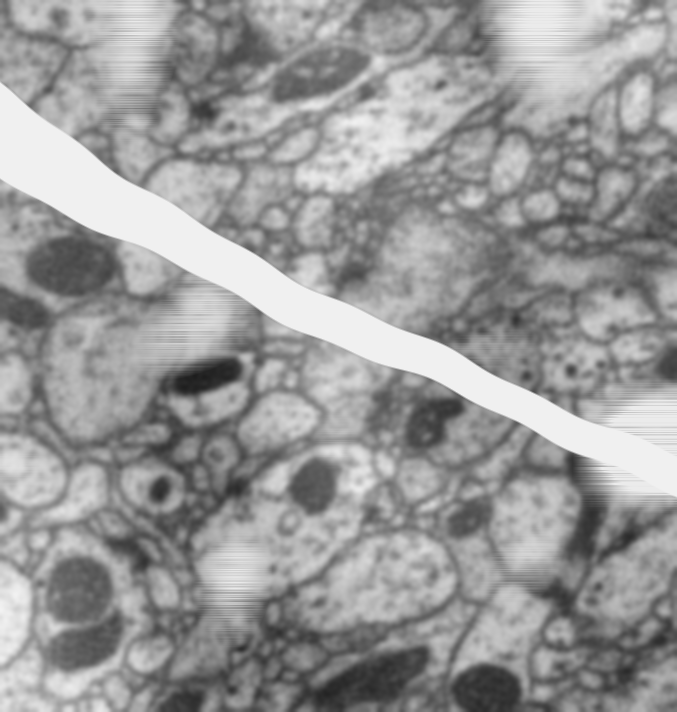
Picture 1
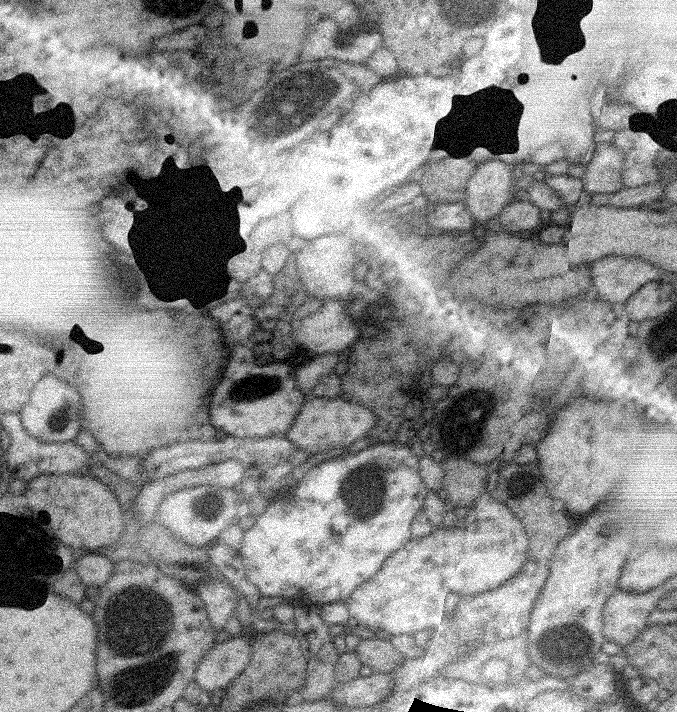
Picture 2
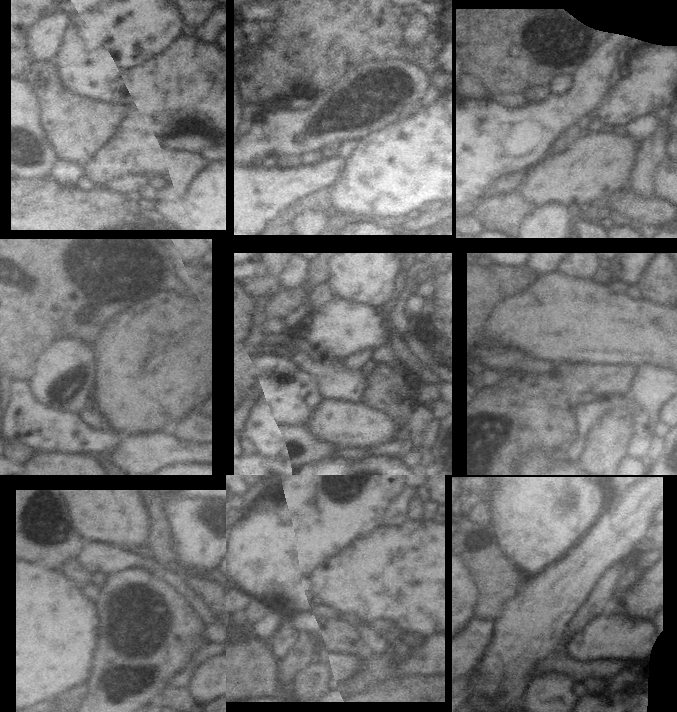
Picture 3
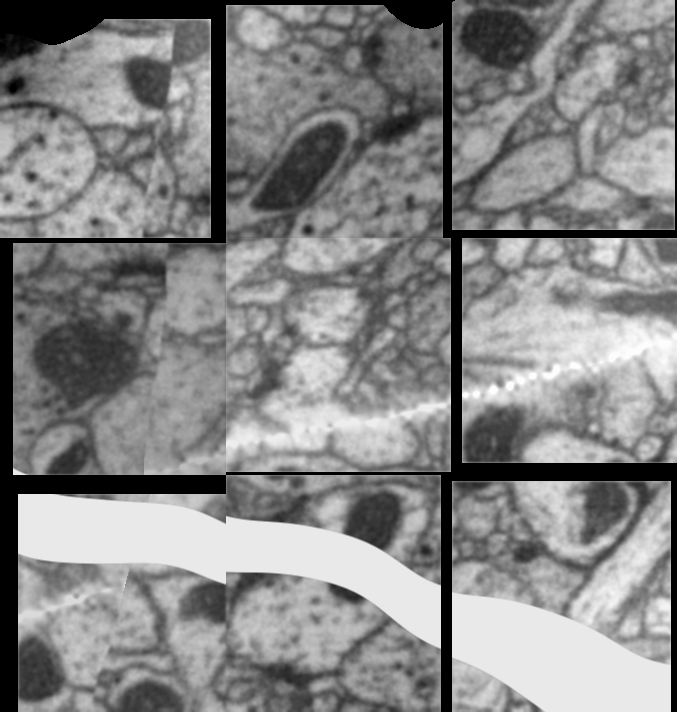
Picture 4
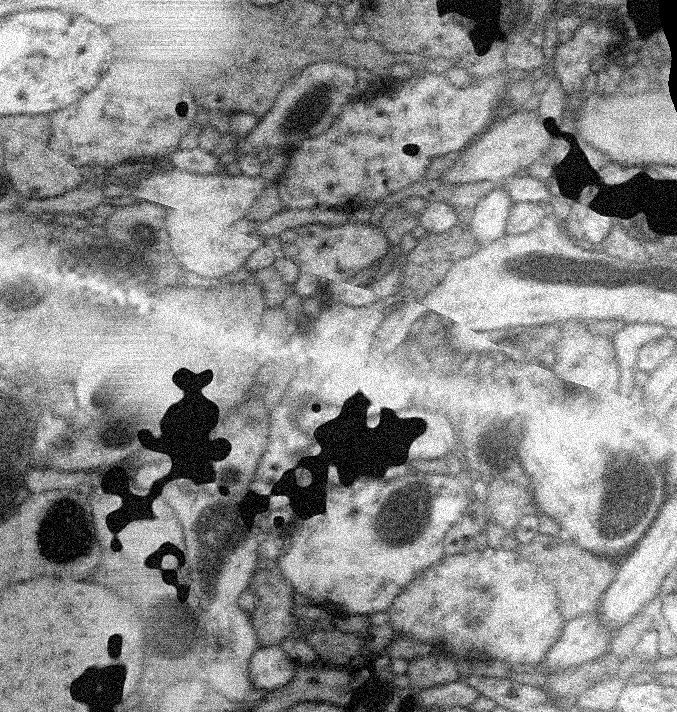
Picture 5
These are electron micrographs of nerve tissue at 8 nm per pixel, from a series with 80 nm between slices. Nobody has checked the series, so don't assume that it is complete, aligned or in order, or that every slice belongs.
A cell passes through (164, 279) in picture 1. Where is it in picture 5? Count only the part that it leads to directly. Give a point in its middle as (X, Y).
(212, 233)

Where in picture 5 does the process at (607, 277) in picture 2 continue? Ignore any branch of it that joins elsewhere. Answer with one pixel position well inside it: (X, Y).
(626, 344)

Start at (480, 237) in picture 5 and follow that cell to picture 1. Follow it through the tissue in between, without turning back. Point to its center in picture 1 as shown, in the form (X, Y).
(510, 168)

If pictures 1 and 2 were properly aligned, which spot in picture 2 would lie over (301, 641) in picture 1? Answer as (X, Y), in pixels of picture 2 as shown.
(368, 638)

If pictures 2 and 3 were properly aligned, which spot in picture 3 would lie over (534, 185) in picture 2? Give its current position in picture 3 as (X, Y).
(592, 232)

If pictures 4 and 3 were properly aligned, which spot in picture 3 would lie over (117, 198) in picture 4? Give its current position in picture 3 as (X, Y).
(199, 56)

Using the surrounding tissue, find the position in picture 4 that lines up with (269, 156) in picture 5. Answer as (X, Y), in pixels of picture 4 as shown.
(262, 224)

